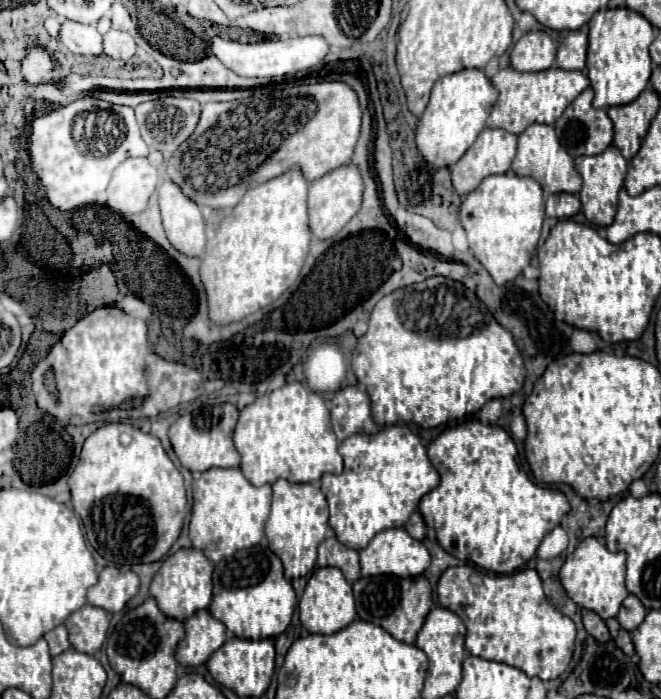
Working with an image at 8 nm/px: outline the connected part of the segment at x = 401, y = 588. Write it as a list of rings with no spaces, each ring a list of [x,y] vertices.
[[[367,576],[359,578],[353,584],[355,602],[357,602],[357,614],[361,620],[385,626],[389,634],[393,634],[397,640],[415,644],[417,632],[421,630],[427,612],[431,610],[431,584],[425,576],[413,576],[413,578],[399,578],[399,576]]]

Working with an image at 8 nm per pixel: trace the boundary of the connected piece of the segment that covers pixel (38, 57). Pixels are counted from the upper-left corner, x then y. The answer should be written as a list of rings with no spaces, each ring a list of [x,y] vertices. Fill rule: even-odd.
[[[35,44],[25,48],[25,58],[21,62],[21,74],[27,84],[53,84],[63,86],[63,78],[67,76],[67,70],[63,70],[57,60],[51,56],[49,48]]]

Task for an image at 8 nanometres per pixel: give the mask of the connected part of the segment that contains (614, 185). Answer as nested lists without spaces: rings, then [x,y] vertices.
[[[609,146],[601,154],[575,158],[575,166],[577,166],[579,174],[583,176],[583,188],[579,192],[579,198],[581,198],[587,220],[593,222],[595,226],[609,226],[617,212],[617,194],[621,190],[621,184],[623,184],[625,172],[627,172],[627,160],[621,156],[619,148]]]

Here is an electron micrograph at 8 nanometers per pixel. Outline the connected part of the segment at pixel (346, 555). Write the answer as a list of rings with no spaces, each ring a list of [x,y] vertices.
[[[335,536],[327,538],[321,546],[319,546],[319,558],[317,558],[319,566],[337,566],[347,582],[355,582],[361,574],[359,574],[359,552],[353,548],[343,546]]]

